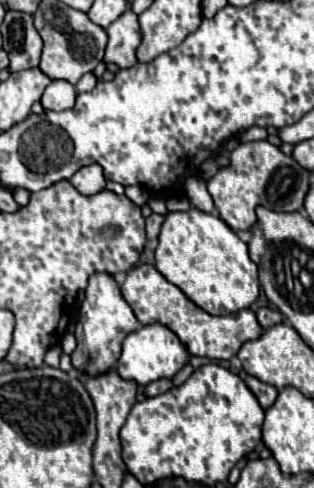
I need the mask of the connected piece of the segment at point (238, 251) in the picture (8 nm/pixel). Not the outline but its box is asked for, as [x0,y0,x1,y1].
[156,208,258,314]

